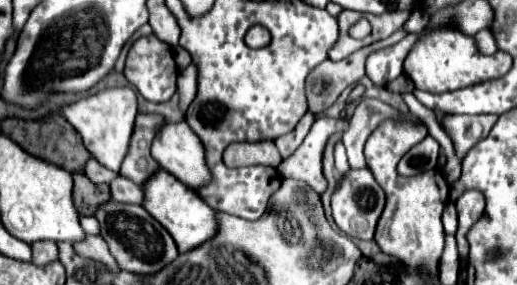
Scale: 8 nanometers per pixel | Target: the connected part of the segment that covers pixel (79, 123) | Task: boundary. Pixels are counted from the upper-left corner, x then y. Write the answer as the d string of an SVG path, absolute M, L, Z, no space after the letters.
M131 87L123 89L105 89L97 95L91 95L87 99L81 99L77 103L71 103L63 107L65 119L81 133L85 147L93 153L93 157L107 169L119 173L121 163L127 155L129 141L135 127L137 117L137 95Z

